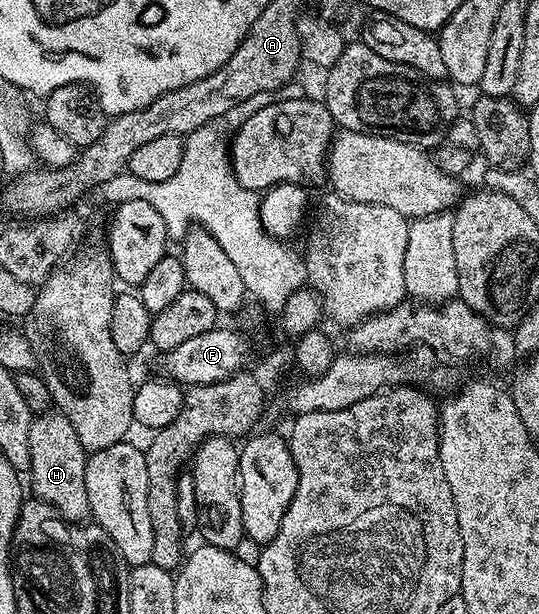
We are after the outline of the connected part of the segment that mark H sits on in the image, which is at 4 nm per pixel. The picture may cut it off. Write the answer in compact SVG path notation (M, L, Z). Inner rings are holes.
M48 409L32 418L29 429L30 494L36 499L53 505L53 509L57 509L59 516L67 520L68 523L81 523L91 519L89 492L85 489L85 465L88 454L89 452L81 445L81 440L77 438L73 425L69 425L69 421L60 411Z

